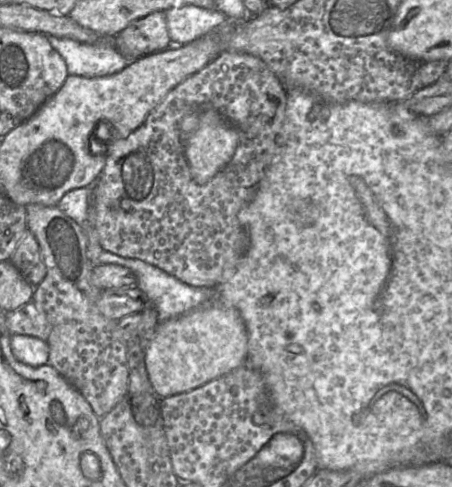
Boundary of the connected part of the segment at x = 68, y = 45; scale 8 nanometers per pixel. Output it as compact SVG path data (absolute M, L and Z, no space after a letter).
M46 36L51 46L64 59L68 75L87 78L109 76L131 63L118 53L109 39L96 44L84 44L69 38Z

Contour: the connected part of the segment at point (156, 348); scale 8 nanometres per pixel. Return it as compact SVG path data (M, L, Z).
M212 304L159 322L145 363L156 394L164 399L231 373L247 361L247 356L248 332L240 313L230 306Z

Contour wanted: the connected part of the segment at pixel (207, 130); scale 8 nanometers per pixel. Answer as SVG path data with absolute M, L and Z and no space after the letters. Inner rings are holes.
M205 108L186 116L181 124L181 140L193 180L206 184L232 158L239 143L239 134L233 125L221 113Z

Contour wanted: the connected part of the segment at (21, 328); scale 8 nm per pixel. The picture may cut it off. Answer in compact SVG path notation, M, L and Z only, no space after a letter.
M29 204L26 206L27 228L35 236L46 267L46 276L34 289L33 301L13 312L7 312L7 326L11 335L37 337L49 345L48 364L67 379L91 405L101 419L128 394L129 367L127 344L114 337L117 321L104 317L97 302L102 289L91 282L94 265L87 253L87 236L83 226L77 224L56 206Z

